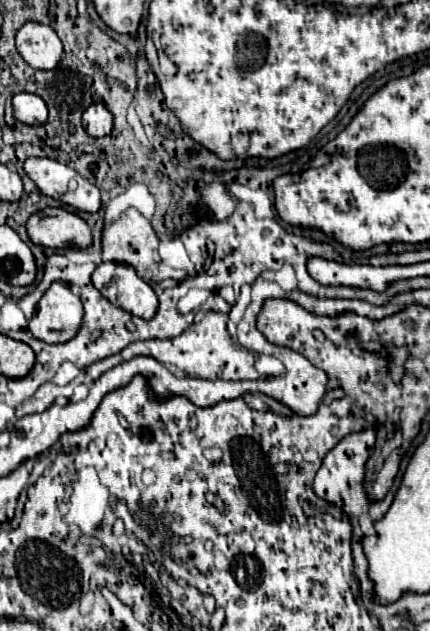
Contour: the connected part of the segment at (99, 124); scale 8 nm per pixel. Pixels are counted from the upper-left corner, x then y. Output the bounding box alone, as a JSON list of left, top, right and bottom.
[82,103,112,137]

